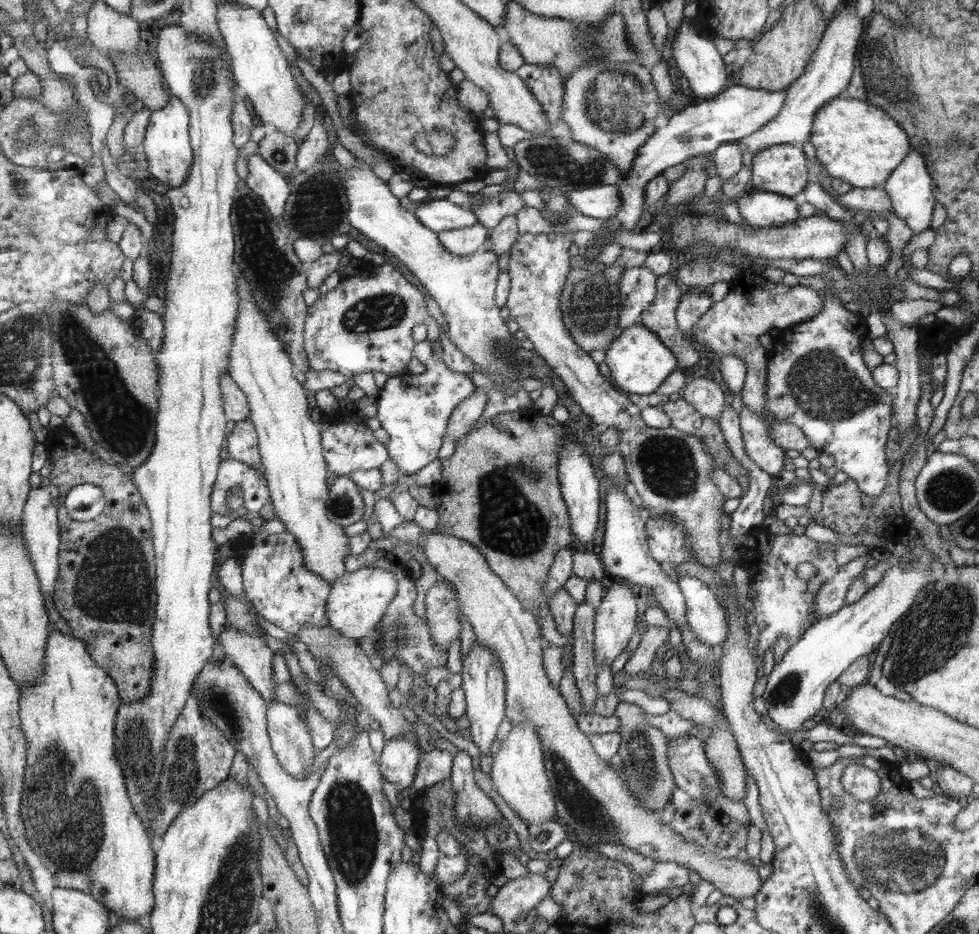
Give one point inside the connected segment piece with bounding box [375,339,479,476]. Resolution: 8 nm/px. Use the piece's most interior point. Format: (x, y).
(414, 410)

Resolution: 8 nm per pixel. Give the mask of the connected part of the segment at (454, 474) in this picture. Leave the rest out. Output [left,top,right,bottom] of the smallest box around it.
[435,407,572,617]

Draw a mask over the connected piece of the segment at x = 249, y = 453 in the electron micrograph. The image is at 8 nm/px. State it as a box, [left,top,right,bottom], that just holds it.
[226,419,265,477]

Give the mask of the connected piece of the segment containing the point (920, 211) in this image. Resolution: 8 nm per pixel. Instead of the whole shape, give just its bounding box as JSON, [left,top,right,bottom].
[882,148,934,235]

